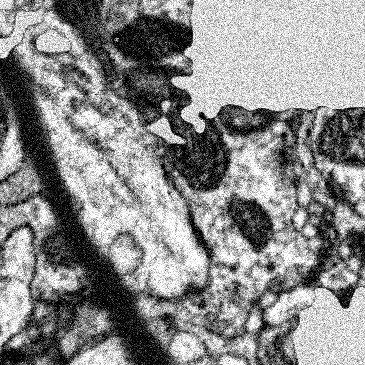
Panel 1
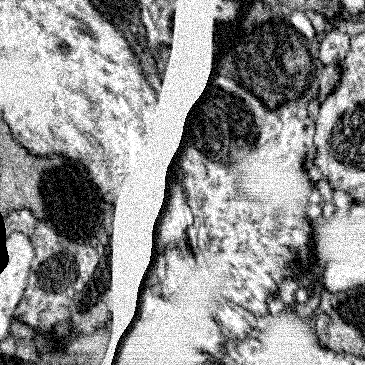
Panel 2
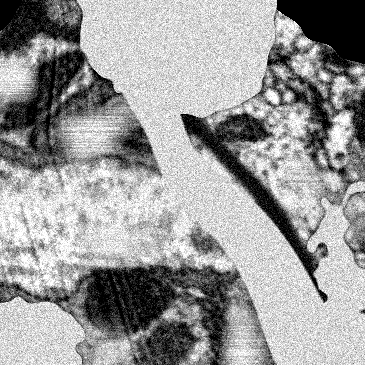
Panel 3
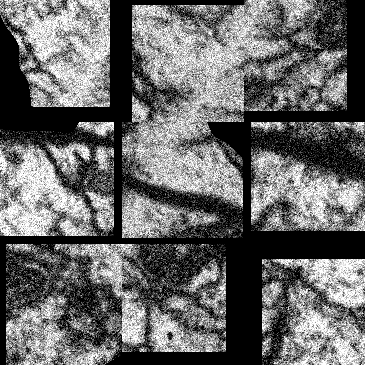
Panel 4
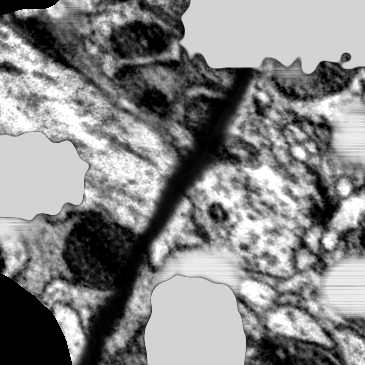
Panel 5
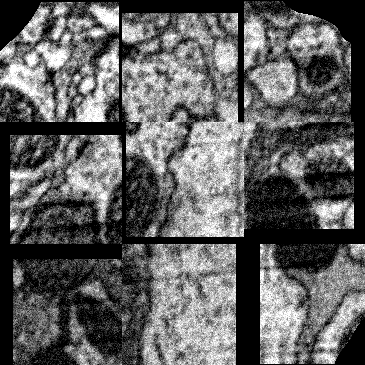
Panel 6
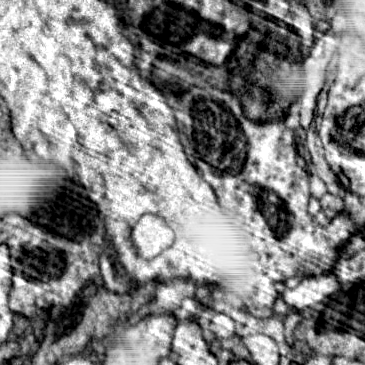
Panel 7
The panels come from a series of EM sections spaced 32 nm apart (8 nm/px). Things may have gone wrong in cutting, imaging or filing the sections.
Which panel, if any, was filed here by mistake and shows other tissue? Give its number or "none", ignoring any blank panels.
4

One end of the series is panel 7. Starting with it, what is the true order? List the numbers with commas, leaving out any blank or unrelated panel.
7, 1, 3, 6, 5, 2

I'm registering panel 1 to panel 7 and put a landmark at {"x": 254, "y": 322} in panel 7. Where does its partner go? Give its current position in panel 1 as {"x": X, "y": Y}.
{"x": 225, "y": 341}

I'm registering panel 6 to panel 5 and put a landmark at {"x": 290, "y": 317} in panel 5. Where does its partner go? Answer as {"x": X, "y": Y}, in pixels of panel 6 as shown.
{"x": 230, "y": 20}

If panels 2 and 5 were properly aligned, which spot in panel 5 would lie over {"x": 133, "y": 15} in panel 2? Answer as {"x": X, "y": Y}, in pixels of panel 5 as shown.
{"x": 80, "y": 50}

